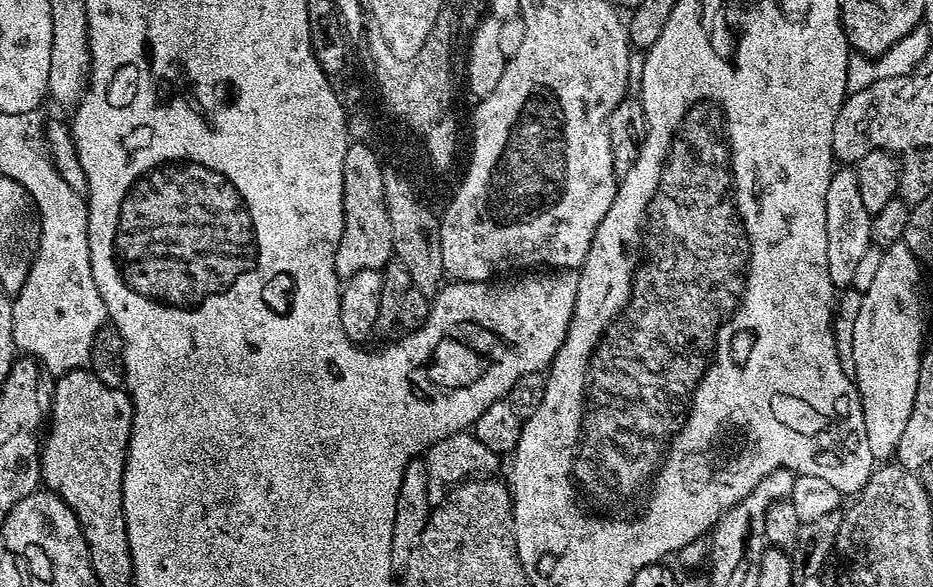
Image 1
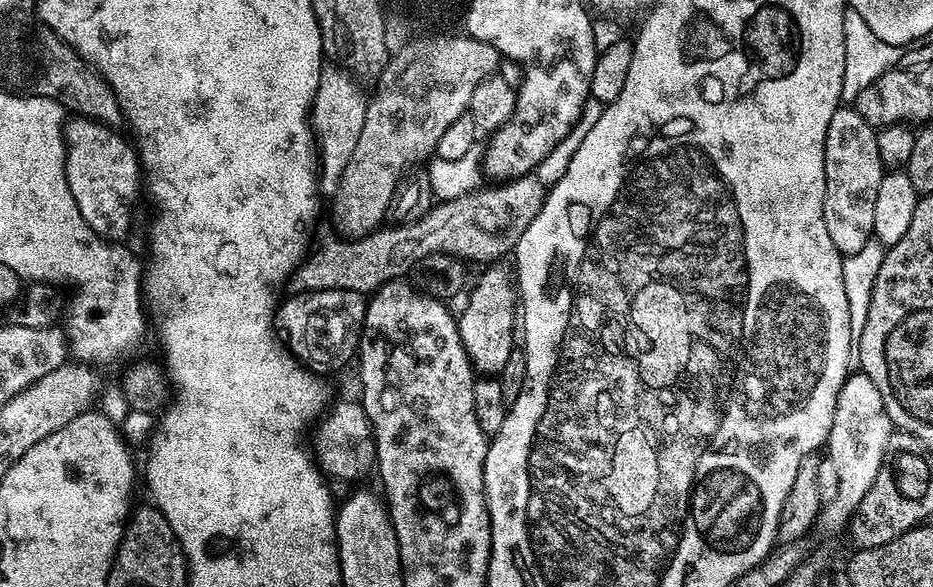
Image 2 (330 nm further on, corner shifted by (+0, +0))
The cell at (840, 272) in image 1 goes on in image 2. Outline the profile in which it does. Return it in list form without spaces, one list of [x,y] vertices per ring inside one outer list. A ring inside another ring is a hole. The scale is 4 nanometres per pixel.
[[[841,106],[836,109],[834,118],[830,118],[830,126],[826,126],[826,146],[824,147],[824,165],[826,166],[826,194],[822,202],[822,218],[826,222],[826,231],[830,234],[830,242],[834,242],[834,246],[840,251],[841,256],[846,257],[850,254],[858,254],[858,250],[862,250],[862,246],[866,246],[866,242],[873,239],[874,230],[874,202],[877,201],[878,186],[881,185],[885,176],[886,169],[882,158],[878,158],[878,142],[876,141],[877,129],[866,122],[866,118],[862,118],[862,114],[858,114],[855,107]]]

